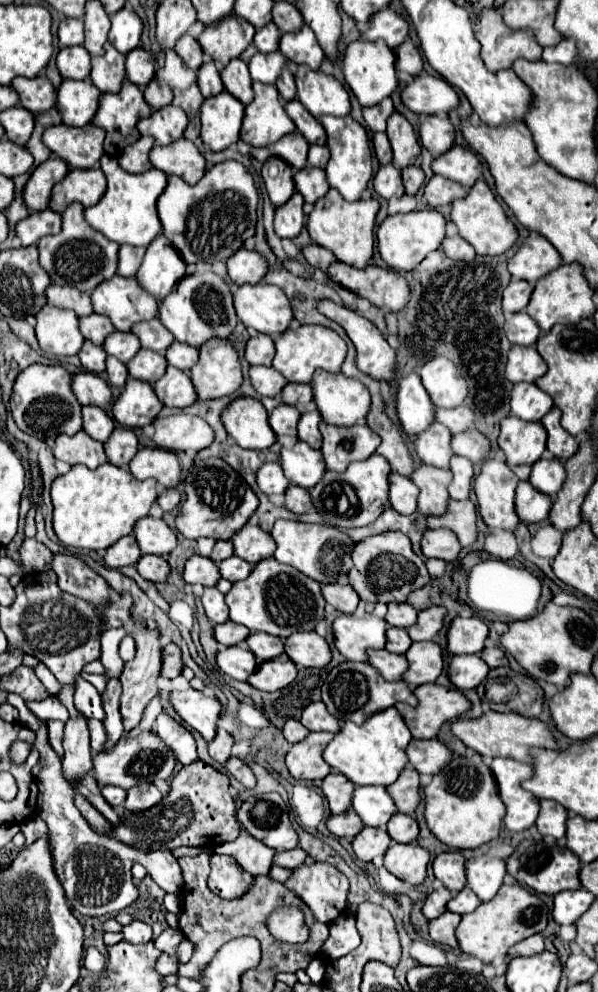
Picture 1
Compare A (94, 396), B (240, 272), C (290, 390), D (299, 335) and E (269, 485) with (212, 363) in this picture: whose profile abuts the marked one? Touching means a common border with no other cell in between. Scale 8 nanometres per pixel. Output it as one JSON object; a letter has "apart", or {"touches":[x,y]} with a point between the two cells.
{"A":"apart","B":"apart","C":"apart","D":"apart","E":"apart"}

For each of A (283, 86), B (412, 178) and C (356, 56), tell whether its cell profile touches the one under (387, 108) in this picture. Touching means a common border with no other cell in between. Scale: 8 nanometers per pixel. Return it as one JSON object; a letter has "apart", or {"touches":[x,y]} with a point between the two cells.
{"A":"apart","B":"apart","C":{"touches":[377,103]}}

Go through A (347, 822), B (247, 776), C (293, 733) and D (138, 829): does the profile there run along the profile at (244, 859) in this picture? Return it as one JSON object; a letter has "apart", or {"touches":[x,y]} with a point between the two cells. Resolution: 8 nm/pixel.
{"A":"apart","B":"apart","C":"apart","D":{"touches":[228,841]}}

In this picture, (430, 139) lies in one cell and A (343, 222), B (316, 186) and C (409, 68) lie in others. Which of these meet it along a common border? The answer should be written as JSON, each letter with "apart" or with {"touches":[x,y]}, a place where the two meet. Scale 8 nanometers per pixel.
{"A":"apart","B":"apart","C":"apart"}

